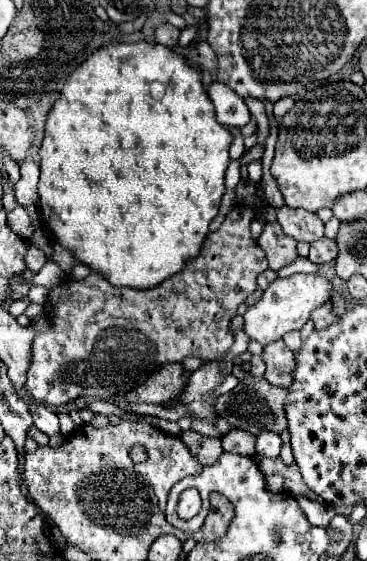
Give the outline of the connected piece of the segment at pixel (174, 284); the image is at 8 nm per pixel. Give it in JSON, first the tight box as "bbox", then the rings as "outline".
{"bbox":[26,206,268,406],"outline":[[[234,206],[222,226],[208,234],[198,258],[190,260],[182,272],[174,274],[156,288],[116,288],[104,282],[104,276],[98,272],[92,272],[80,282],[66,280],[66,284],[52,288],[50,298],[44,304],[44,314],[32,320],[40,332],[32,342],[32,364],[26,380],[28,394],[50,406],[64,406],[78,396],[114,400],[118,396],[126,396],[164,364],[182,362],[188,356],[222,360],[234,342],[230,322],[236,316],[238,306],[256,290],[258,274],[268,268],[264,252],[250,236],[252,218],[254,210],[250,206]]]}

